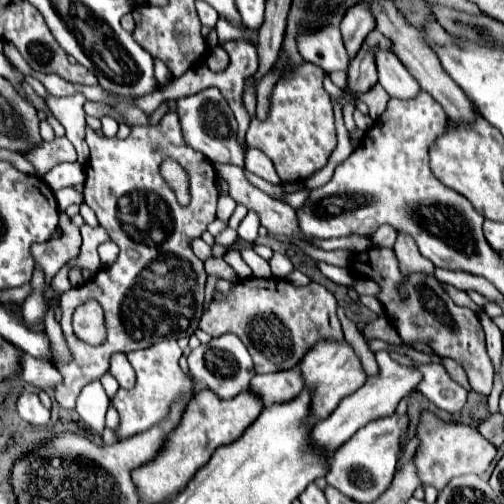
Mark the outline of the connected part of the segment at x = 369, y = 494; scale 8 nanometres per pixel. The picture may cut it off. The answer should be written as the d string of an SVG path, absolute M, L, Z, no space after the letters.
M388 415L362 427L350 441L336 449L328 459L328 485L358 503L376 501L392 483L400 453L400 435L408 427L408 415Z

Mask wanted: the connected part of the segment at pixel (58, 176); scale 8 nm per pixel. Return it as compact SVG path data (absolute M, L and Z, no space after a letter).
M60 163L48 175L44 175L44 181L54 191L76 185L76 183L84 183L84 167L80 163Z

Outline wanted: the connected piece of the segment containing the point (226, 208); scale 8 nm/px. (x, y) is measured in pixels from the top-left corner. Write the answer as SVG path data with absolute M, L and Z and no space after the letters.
M220 195L220 201L218 201L218 219L228 221L230 215L234 213L234 207L236 207L236 201L230 195Z

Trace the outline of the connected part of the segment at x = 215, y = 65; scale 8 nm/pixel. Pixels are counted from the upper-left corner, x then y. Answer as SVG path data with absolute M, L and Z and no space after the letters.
M216 46L207 56L206 63L212 71L223 71L229 65L229 56L222 47Z

